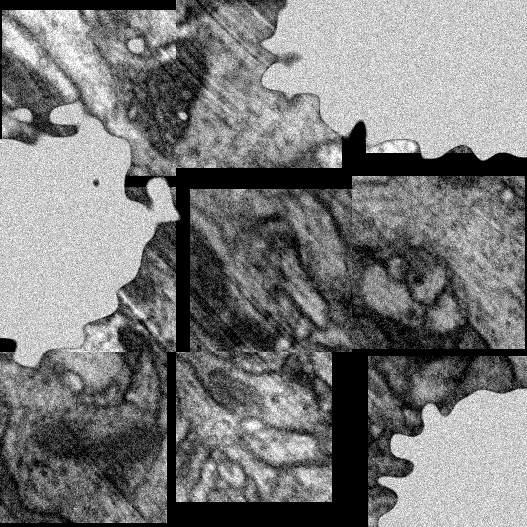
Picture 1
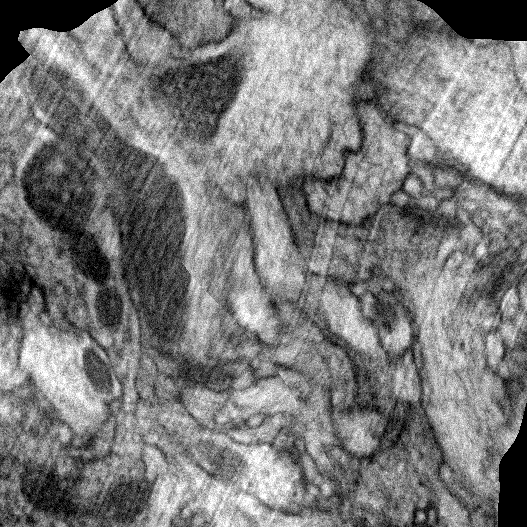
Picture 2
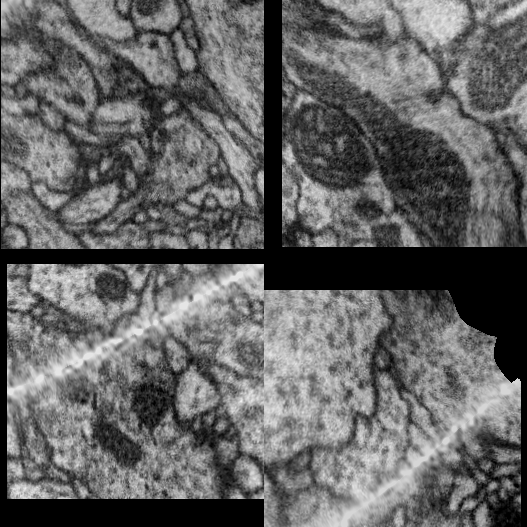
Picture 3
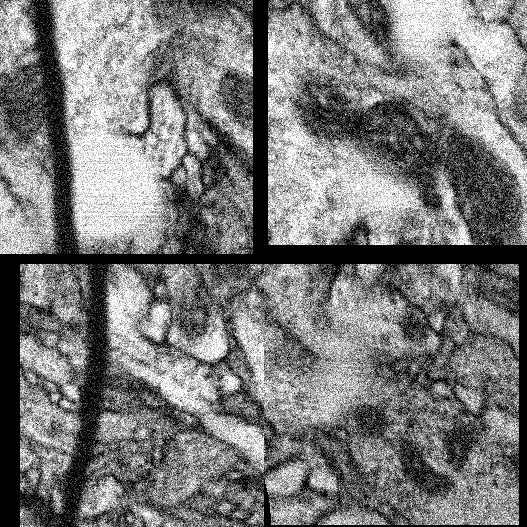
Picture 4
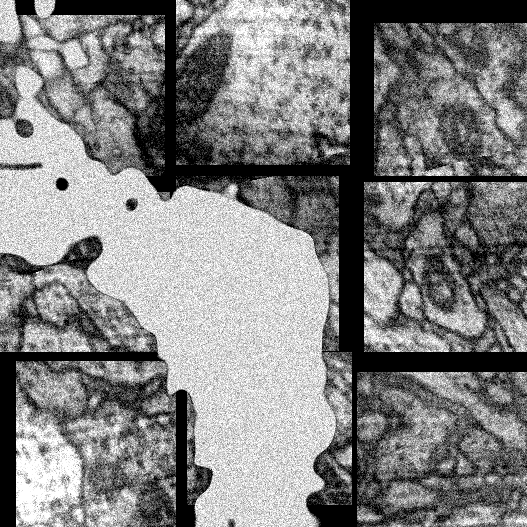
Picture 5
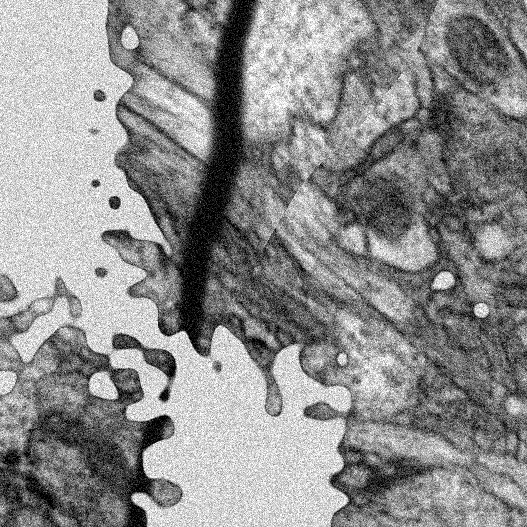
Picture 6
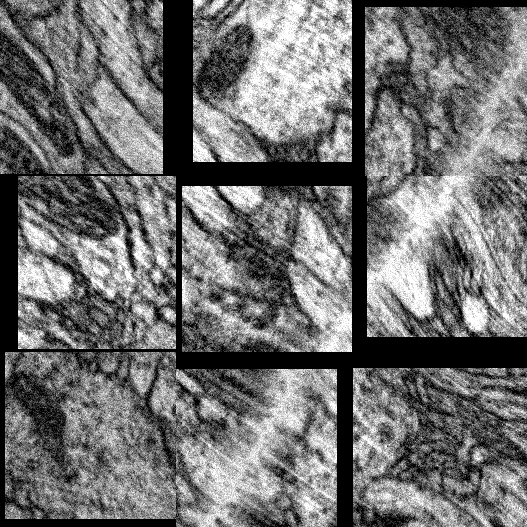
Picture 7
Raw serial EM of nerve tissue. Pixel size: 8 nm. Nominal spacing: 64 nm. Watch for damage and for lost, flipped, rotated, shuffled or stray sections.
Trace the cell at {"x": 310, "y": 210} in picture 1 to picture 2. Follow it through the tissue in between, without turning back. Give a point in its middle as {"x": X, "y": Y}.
{"x": 275, "y": 244}

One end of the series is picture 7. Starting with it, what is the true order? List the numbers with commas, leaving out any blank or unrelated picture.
7, 6, 5, 4, 3, 2, 1

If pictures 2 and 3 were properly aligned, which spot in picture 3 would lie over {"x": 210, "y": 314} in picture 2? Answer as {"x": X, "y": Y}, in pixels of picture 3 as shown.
{"x": 496, "y": 212}

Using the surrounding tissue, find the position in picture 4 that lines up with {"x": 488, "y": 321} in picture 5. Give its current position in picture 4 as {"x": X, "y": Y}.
{"x": 233, "y": 346}

